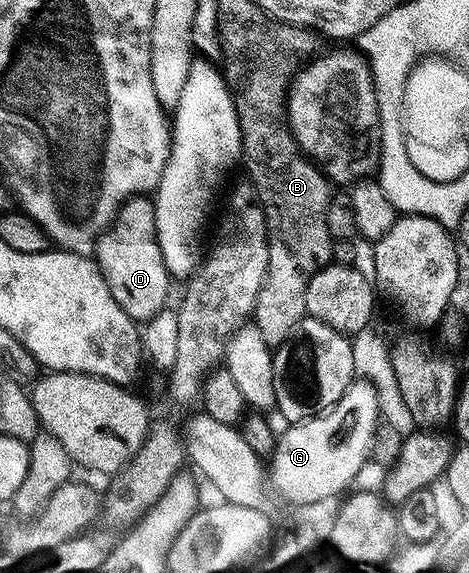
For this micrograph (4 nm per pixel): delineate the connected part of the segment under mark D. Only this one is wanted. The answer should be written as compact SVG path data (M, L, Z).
M140 194L121 205L111 227L95 242L93 259L105 278L105 286L109 286L109 294L117 298L117 306L136 322L153 318L169 304L167 295L173 280L168 275L157 234L155 201L150 195Z

